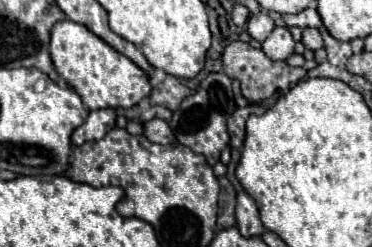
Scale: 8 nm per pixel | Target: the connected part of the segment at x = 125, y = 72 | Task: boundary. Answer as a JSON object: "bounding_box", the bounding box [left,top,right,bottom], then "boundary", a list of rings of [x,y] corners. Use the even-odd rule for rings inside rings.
{"bounding_box":[50,19,152,111],"boundary":[[[64,19],[52,27],[50,57],[58,75],[80,95],[82,103],[90,111],[104,107],[128,109],[134,107],[140,99],[148,97],[152,91],[148,75],[138,65],[90,33],[84,25],[78,25],[70,19]]]}

